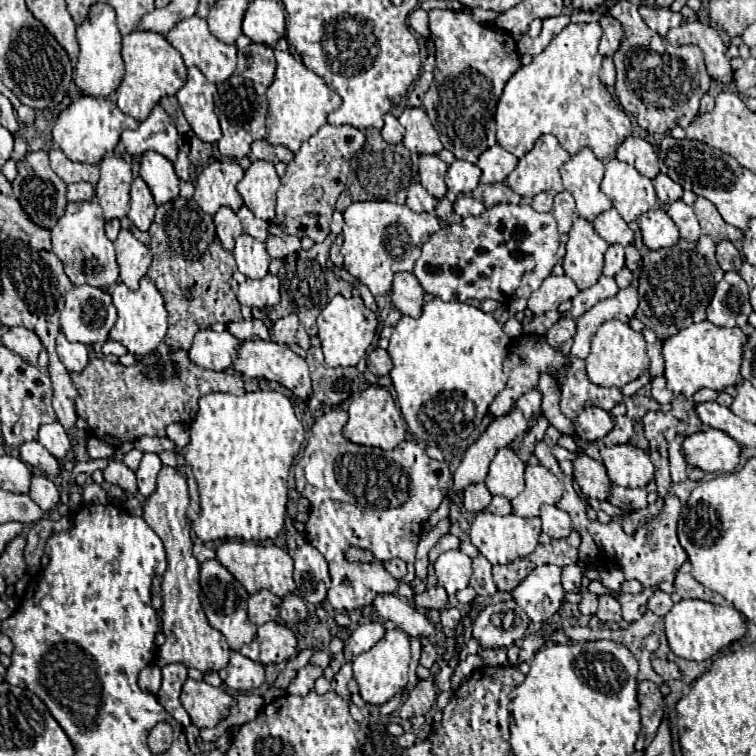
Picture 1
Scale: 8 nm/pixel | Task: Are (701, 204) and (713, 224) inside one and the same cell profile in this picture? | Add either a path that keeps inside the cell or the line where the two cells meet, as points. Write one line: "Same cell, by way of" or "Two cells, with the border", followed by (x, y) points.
Same cell, by way of (706, 215)

